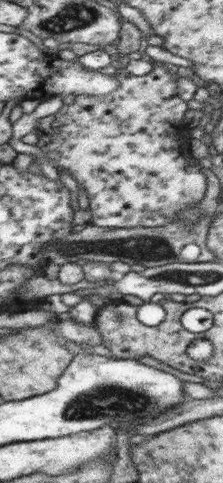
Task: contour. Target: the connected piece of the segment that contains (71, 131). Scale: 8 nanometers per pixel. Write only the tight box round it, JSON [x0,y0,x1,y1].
[33,61,205,229]

